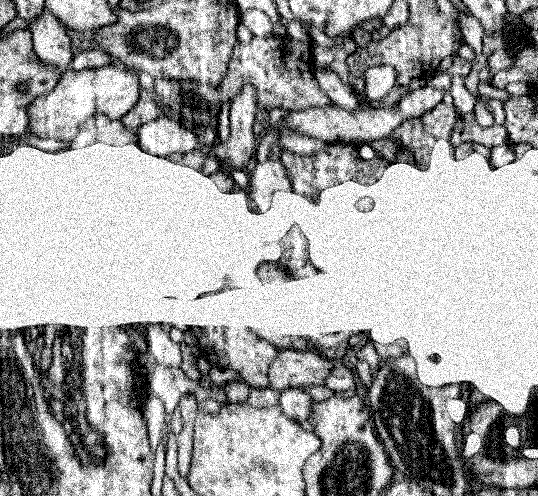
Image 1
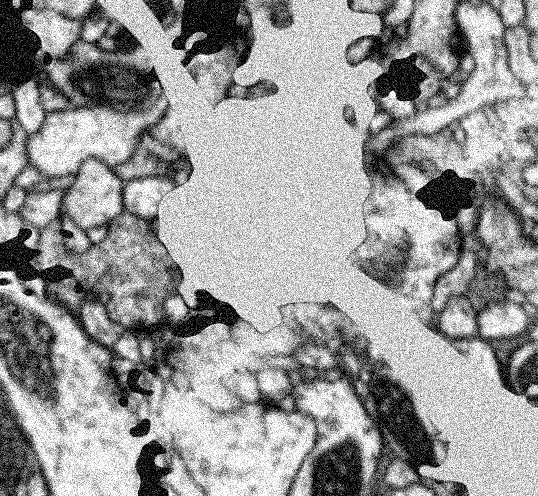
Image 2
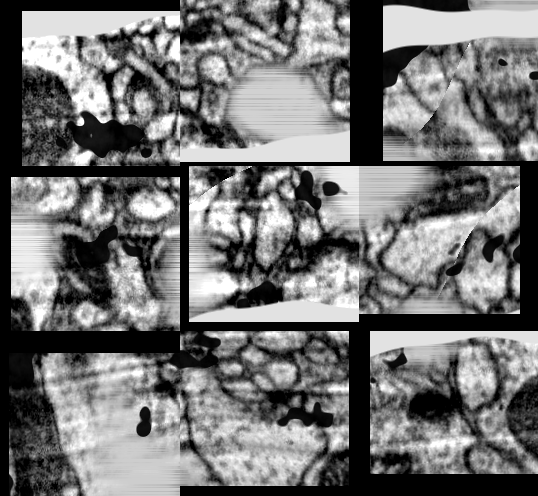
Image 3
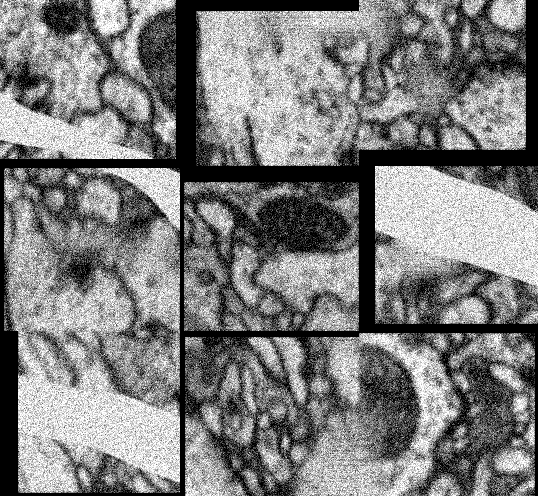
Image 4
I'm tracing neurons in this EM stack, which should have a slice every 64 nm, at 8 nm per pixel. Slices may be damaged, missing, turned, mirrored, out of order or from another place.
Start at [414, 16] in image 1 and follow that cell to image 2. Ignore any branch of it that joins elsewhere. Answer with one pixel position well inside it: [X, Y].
[433, 45]

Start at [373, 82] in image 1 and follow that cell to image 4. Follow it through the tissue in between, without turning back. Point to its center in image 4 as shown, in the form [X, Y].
[247, 385]

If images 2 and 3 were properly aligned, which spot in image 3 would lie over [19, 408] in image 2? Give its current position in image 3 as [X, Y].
[64, 428]

